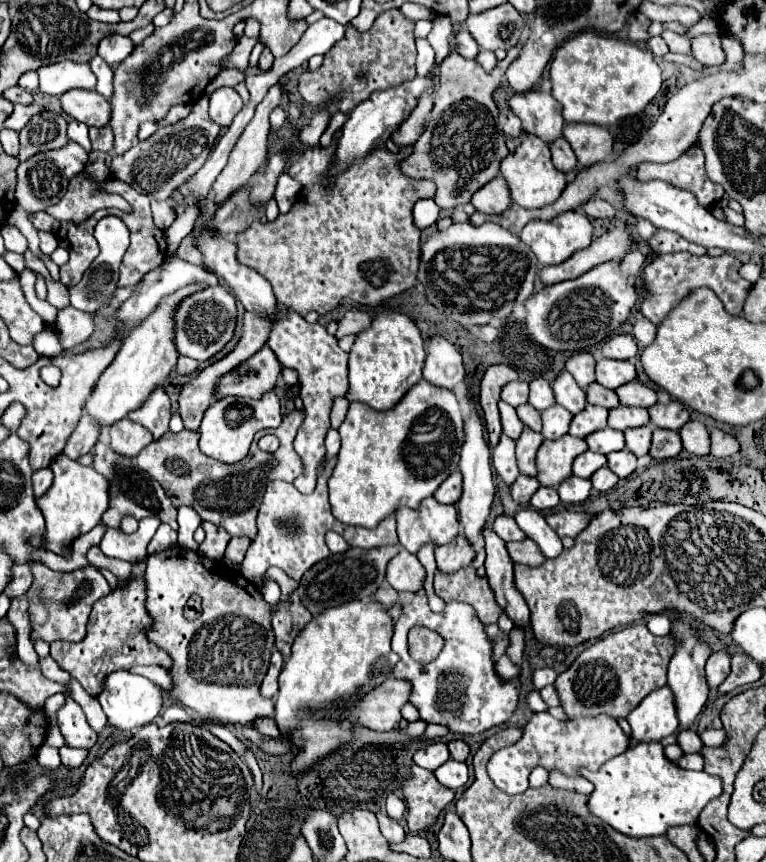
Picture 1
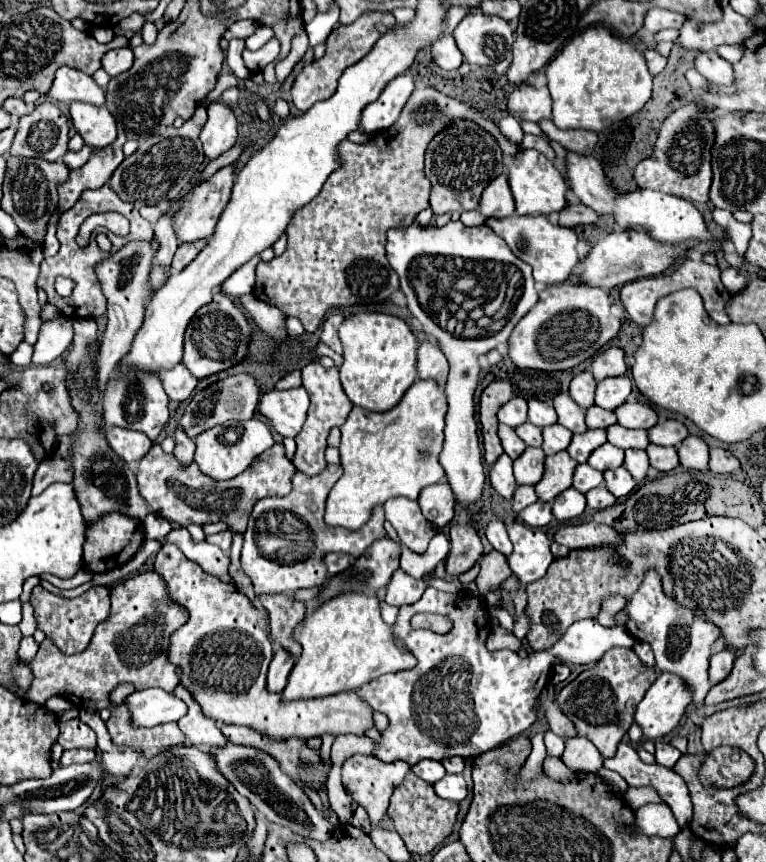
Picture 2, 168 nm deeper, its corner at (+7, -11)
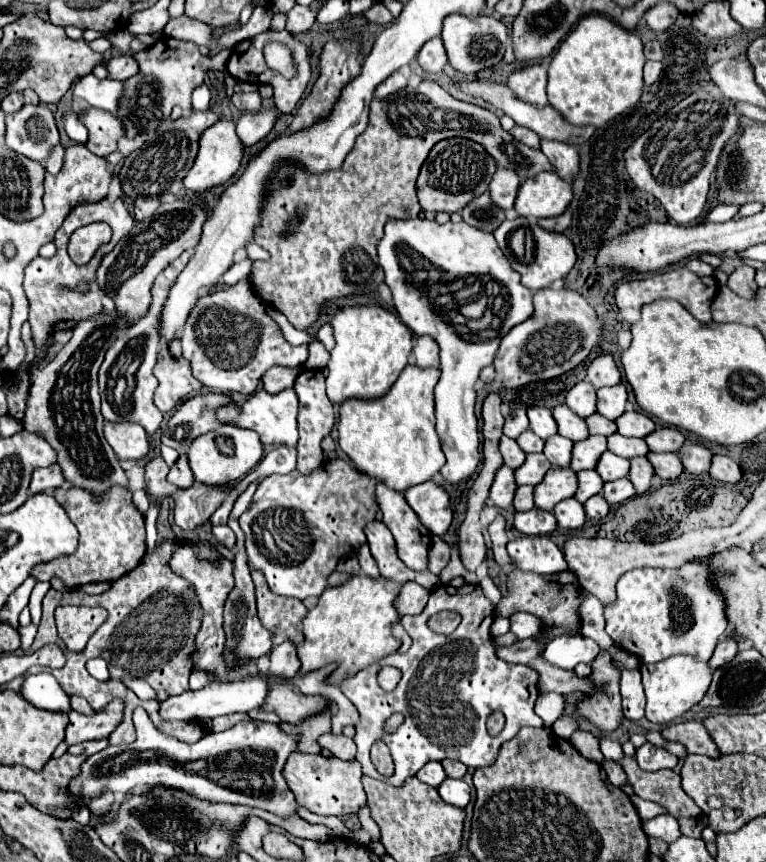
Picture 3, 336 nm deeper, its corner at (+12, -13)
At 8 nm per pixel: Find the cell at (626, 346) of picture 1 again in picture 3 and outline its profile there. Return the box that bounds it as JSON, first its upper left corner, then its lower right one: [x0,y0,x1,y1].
[587,353,621,389]

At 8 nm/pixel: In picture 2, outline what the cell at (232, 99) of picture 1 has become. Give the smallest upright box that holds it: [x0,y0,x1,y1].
[200,103,238,159]

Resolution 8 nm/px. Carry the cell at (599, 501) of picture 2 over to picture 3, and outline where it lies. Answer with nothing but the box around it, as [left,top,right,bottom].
[585,493,611,521]

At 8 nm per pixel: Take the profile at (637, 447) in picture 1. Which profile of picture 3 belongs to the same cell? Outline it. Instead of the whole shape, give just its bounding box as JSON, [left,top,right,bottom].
[629,457,655,495]

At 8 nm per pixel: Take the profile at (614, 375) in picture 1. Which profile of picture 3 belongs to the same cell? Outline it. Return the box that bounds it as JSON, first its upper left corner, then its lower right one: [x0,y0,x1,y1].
[597,385,627,421]

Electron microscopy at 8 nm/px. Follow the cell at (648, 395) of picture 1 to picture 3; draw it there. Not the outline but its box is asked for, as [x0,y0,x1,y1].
[615,411,655,437]

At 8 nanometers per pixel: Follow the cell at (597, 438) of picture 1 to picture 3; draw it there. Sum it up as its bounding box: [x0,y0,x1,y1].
[597,451,629,481]

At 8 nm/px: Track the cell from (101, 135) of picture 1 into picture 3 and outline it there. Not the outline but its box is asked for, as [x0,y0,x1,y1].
[43,145,65,175]

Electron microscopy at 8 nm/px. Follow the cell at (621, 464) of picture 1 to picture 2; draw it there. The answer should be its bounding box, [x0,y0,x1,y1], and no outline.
[604,467,636,497]

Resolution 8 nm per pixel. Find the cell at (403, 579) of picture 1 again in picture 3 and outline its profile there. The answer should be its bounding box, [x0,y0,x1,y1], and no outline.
[395,583,429,615]

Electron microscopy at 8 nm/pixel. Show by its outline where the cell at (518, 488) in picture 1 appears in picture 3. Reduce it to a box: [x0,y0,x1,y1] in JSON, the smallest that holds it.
[513,485,535,511]

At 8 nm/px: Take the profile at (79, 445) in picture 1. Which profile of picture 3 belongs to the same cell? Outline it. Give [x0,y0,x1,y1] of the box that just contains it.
[99,287,167,435]

